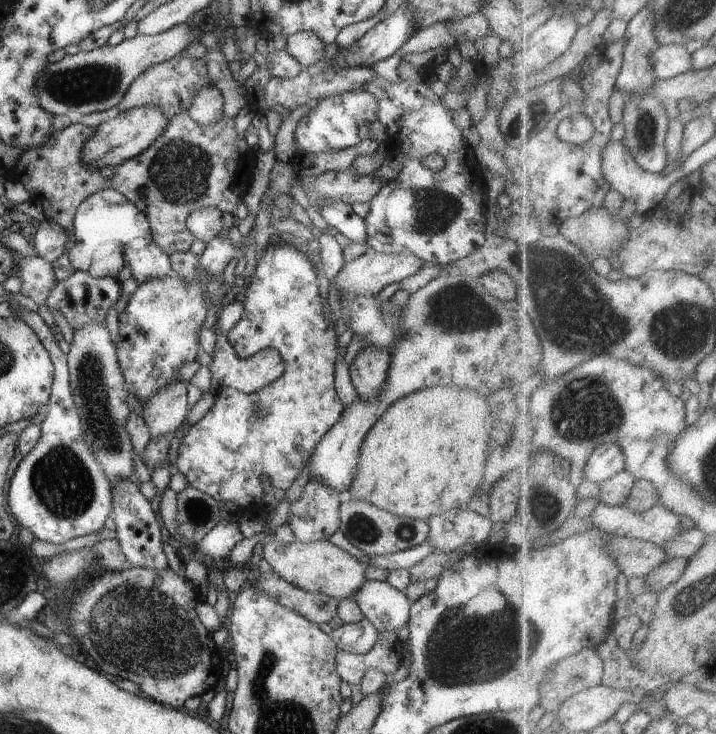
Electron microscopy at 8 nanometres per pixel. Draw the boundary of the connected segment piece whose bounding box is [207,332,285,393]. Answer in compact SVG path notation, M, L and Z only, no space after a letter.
M218 332L215 349L210 354L212 361L207 367L211 374L211 386L216 390L220 388L234 388L243 393L251 393L264 388L276 380L285 371L285 364L280 353L274 349L259 350L246 360L241 359L228 342L227 336Z

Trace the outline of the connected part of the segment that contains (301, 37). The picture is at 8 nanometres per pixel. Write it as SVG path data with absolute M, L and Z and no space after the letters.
M300 31L286 39L285 49L302 66L307 67L315 62L324 61L324 43L310 31Z

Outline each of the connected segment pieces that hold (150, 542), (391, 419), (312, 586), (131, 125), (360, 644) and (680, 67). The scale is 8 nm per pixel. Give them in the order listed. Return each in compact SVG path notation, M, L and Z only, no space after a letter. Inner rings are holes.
M130 479L120 481L111 489L111 495L113 496L112 517L117 526L116 538L126 558L130 560L133 566L156 569L168 568L169 562L162 551L162 533L160 533L162 523L159 514L152 510L150 501L144 497L137 482L132 482Z
M432 386L432 388L424 388L418 392L409 394L392 403L384 414L370 427L370 430L364 437L360 447L360 454L358 455L358 464L356 474L353 476L349 487L344 491L344 495L352 496L370 504L376 508L384 509L393 515L399 517L406 517L410 519L418 519L419 521L426 521L434 515L442 514L450 509L466 508L466 505L472 500L474 491L480 484L480 480L485 475L485 466L487 456L493 448L488 448L488 432L492 428L494 420L490 414L490 406L486 402L486 398L480 398L478 392L472 392L472 388L454 388L454 386Z
M267 536L262 541L266 542L262 553L264 563L282 580L302 590L343 599L353 595L367 581L364 573L366 565L328 540L283 543L275 538L268 541Z
M138 107L128 112L120 111L115 118L106 118L95 130L95 134L89 136L81 148L81 159L91 169L101 169L104 167L115 167L125 160L138 156L148 145L164 130L169 121L155 107Z
M364 618L356 624L344 623L329 635L333 638L338 649L359 655L368 652L373 647L378 633L374 624Z
M669 44L660 47L653 54L653 63L658 79L669 79L695 68L695 53L691 53L687 46Z

